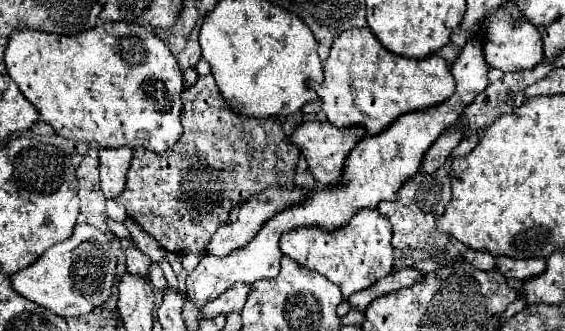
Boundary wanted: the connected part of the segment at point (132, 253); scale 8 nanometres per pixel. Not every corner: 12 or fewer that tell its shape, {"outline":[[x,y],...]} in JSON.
{"outline":[[136,245],[126,249],[126,271],[146,277],[150,259]]}

